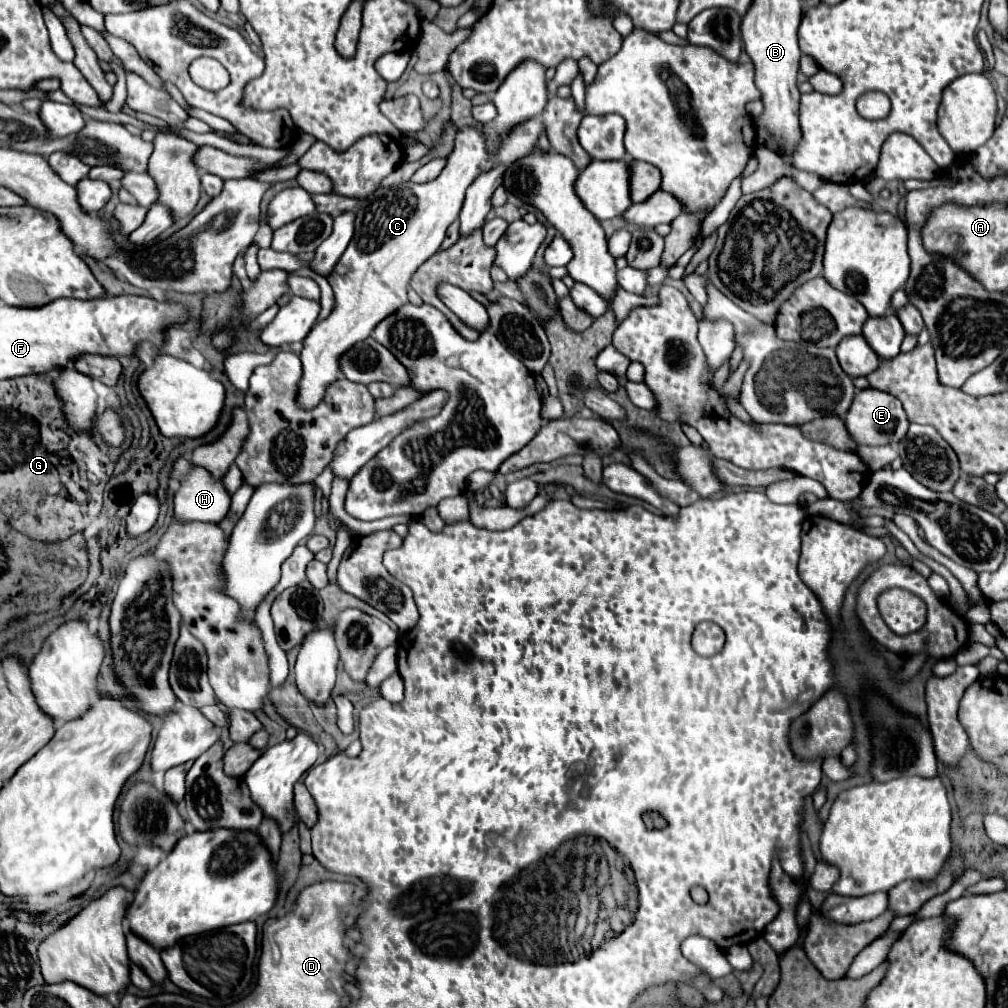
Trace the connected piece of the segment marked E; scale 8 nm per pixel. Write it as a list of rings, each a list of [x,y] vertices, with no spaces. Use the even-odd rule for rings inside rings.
[[[866,388],[866,390],[858,390],[854,396],[854,402],[846,414],[846,428],[848,434],[852,436],[852,440],[858,446],[898,446],[898,442],[904,438],[904,434],[908,432],[908,418],[906,412],[900,404],[898,398],[894,398],[888,392],[880,392],[876,388]]]

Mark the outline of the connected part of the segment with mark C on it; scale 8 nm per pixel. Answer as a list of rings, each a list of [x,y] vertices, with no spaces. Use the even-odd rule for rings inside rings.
[[[530,118],[500,138],[498,150],[488,154],[484,132],[476,130],[474,126],[464,126],[458,130],[454,150],[446,158],[446,166],[434,182],[406,182],[404,186],[380,188],[362,202],[356,212],[354,238],[350,240],[342,258],[336,262],[334,270],[328,274],[328,282],[336,296],[336,306],[332,314],[326,320],[314,324],[310,334],[304,338],[304,350],[300,354],[304,378],[300,380],[298,390],[302,406],[312,408],[320,402],[326,382],[334,382],[338,376],[336,358],[344,350],[352,348],[358,340],[368,338],[376,322],[408,302],[406,290],[412,274],[422,262],[438,252],[446,236],[446,228],[458,218],[466,188],[482,172],[492,170],[494,166],[512,164],[528,154],[528,150],[534,150],[542,130],[542,120]]]

